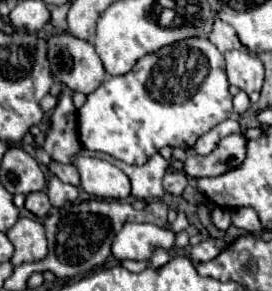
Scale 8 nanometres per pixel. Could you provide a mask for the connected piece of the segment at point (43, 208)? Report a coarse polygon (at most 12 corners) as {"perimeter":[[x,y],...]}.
{"perimeter":[[45,192],[27,194],[25,208],[45,218],[51,204]]}

